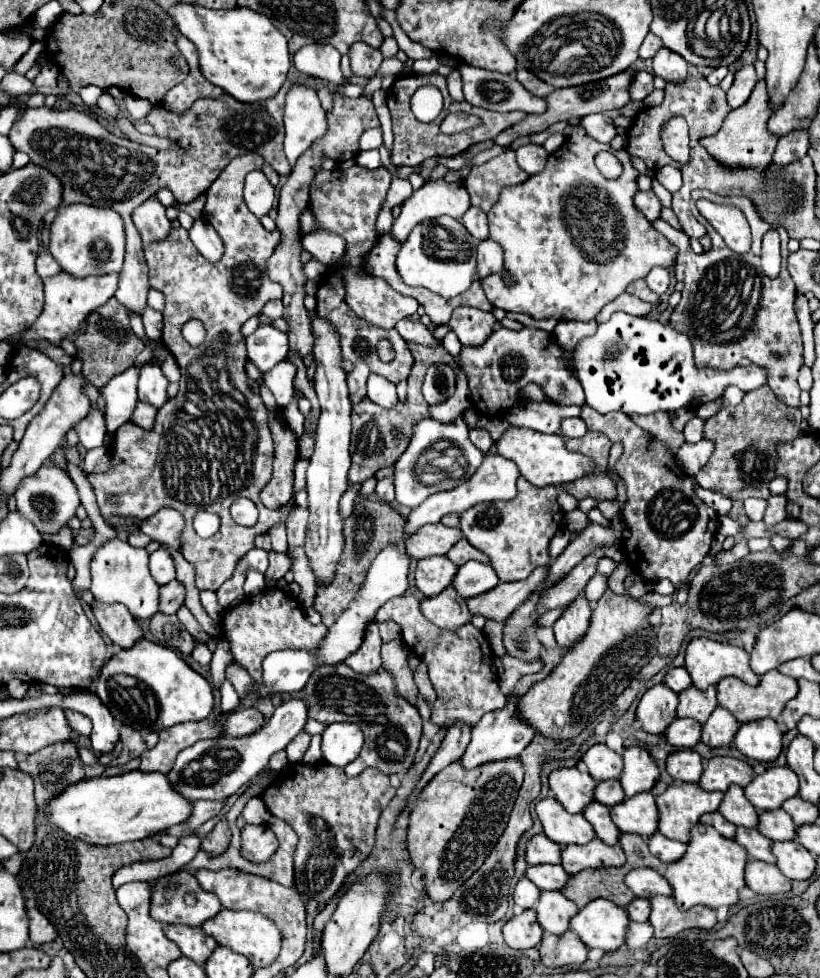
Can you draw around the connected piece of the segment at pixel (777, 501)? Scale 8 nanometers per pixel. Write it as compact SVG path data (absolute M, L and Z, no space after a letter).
M781 493L781 495L771 495L767 499L767 511L765 511L765 519L763 523L765 525L777 525L781 523L787 515L785 515L785 503L787 503L787 495Z

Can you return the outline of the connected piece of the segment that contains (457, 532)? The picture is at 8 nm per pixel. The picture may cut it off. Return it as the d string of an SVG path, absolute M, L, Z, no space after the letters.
M443 523L437 525L423 525L417 533L411 533L405 539L405 551L413 559L423 559L431 555L447 555L447 551L461 539L461 529L445 527Z

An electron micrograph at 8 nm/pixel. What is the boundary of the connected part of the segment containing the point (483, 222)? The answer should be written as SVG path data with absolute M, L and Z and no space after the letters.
M469 207L467 213L461 217L461 223L467 227L467 231L469 231L475 239L483 241L483 239L489 237L487 215L485 215L481 209L477 209L477 207Z

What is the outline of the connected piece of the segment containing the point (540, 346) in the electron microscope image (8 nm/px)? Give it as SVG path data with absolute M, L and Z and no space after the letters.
M497 329L483 345L461 347L459 361L469 381L471 403L475 411L481 415L495 415L499 411L511 409L519 399L519 389L531 381L537 383L553 403L583 405L585 395L581 383L559 365L559 355L561 353L553 333L539 329Z

